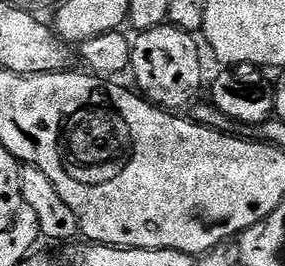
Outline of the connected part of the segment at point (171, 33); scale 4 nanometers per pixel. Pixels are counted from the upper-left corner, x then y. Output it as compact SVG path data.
M169 24L141 31L137 37L138 39L133 39L130 47L129 73L134 74L133 85L147 102L161 106L164 110L178 112L181 111L181 106L189 107L199 97L198 89L202 86L202 54L198 51L199 39Z

